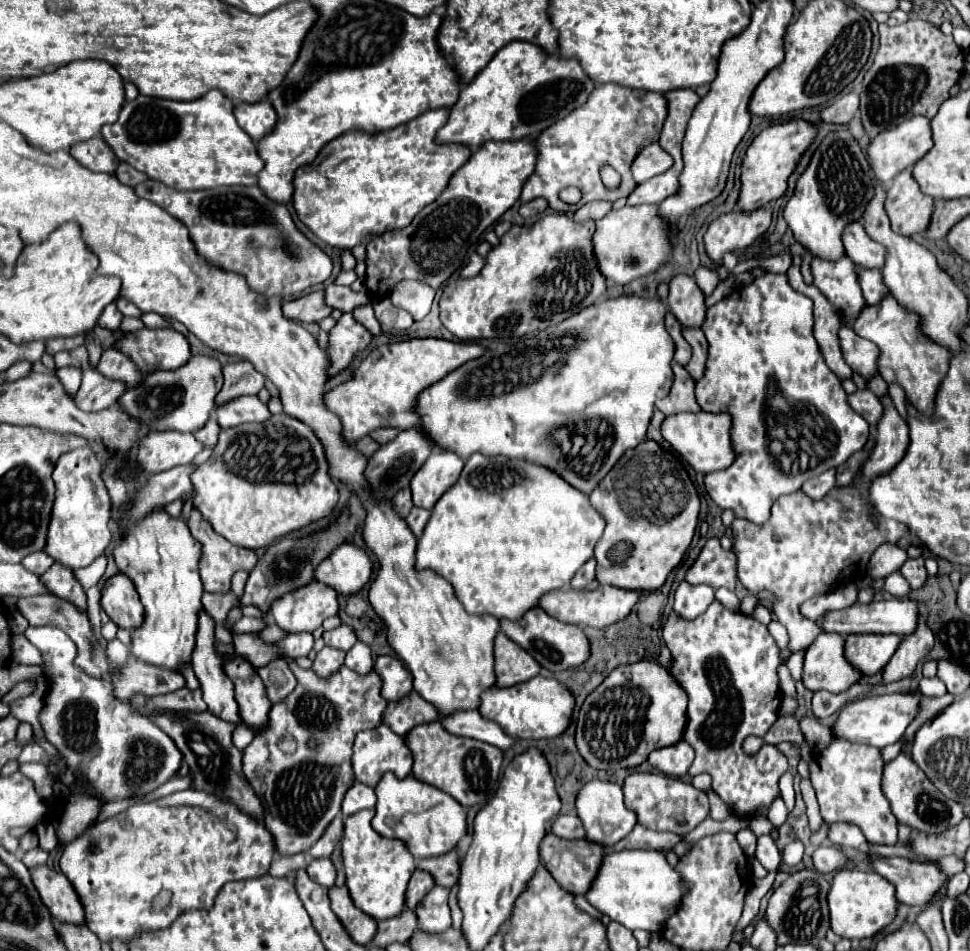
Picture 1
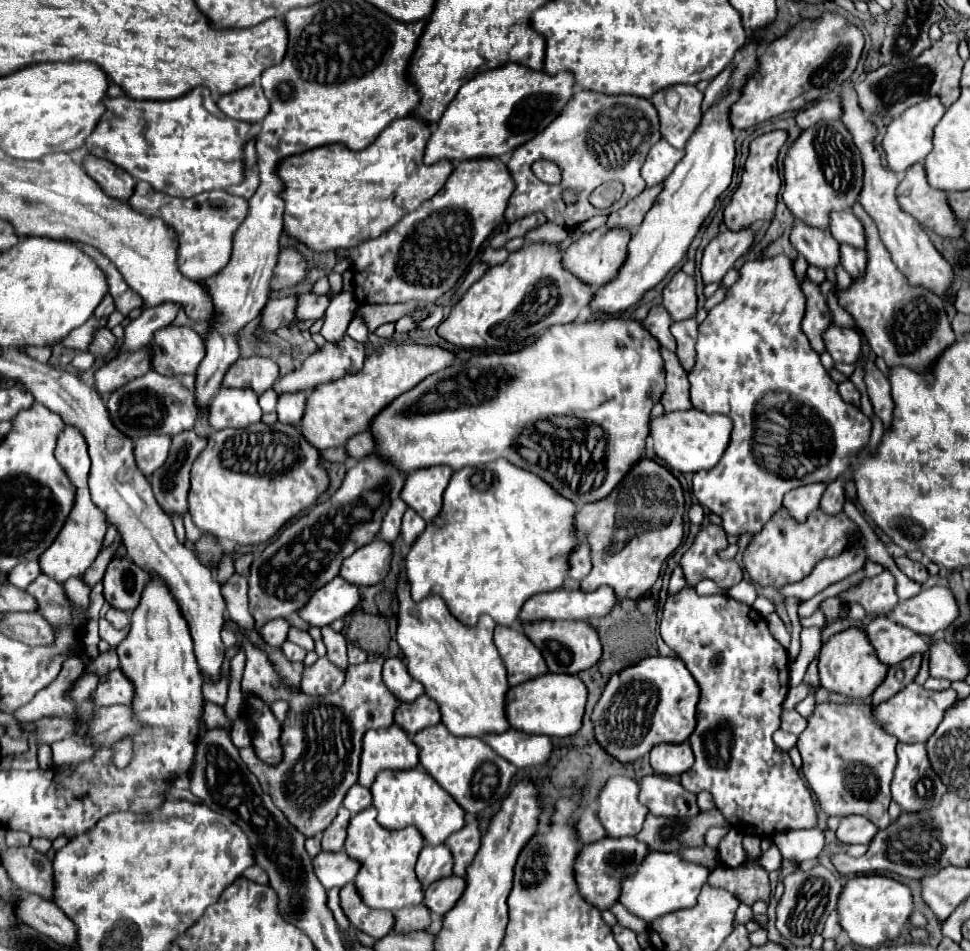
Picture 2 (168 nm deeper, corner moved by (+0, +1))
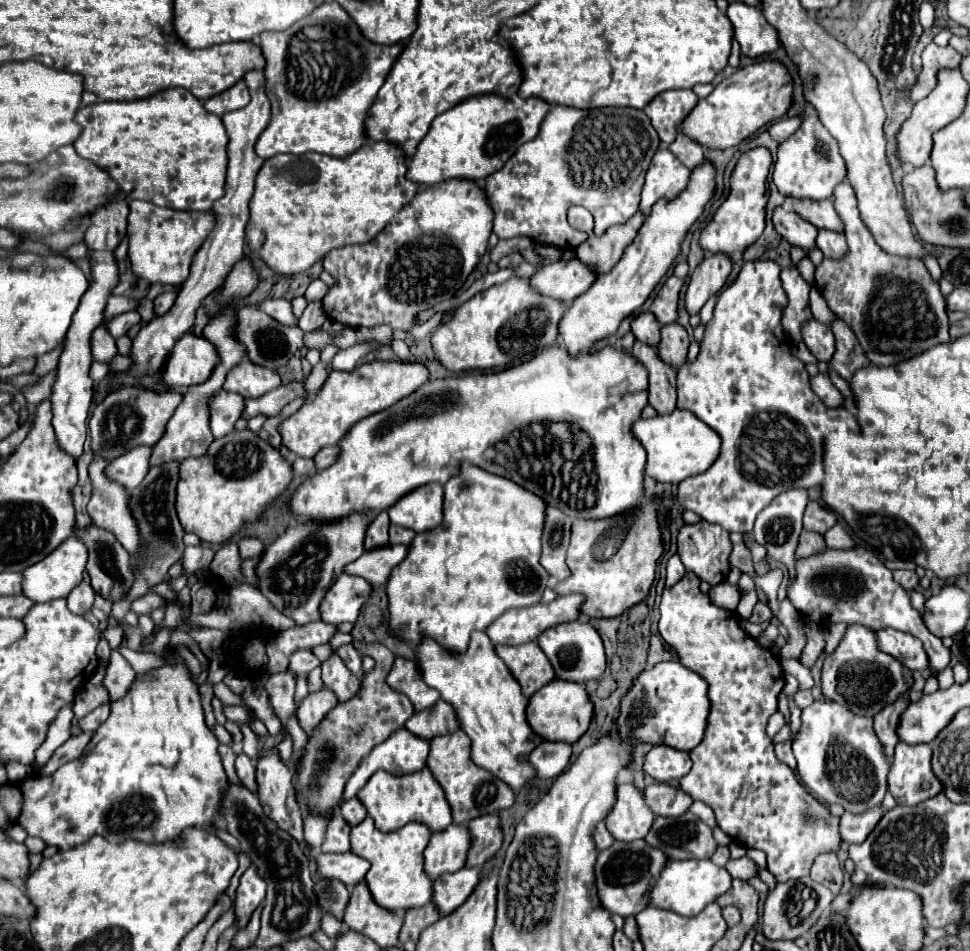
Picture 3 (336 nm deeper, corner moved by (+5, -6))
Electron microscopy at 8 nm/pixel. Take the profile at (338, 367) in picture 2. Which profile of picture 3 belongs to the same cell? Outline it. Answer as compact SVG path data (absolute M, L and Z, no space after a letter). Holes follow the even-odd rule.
M288 383L288 385L280 385L272 391L268 391L266 395L262 395L258 399L246 399L242 419L252 419L256 415L276 417L276 415L280 415L280 409L284 405L288 405L290 401L294 401L300 395L304 395L304 383Z

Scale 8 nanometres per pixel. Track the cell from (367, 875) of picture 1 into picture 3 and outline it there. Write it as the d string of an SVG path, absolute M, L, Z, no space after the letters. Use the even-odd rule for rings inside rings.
M370 817L352 829L352 853L370 861L372 867L366 875L366 883L380 907L390 911L408 911L412 907L422 907L432 899L432 879L424 871L422 857L430 835L432 831L424 823L406 823L400 831L382 833L374 827Z

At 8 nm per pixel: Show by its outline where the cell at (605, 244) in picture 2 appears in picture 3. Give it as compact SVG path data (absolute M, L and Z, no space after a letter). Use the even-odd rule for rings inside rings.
M574 259L544 265L530 279L530 287L544 297L568 303L578 295L582 295L594 281L596 275L592 275L588 267L580 267L580 261Z

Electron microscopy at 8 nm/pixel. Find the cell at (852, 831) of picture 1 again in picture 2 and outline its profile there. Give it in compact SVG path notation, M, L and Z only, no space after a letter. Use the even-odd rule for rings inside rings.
M845 816L837 828L837 838L843 844L869 844L875 834L877 826L861 816Z

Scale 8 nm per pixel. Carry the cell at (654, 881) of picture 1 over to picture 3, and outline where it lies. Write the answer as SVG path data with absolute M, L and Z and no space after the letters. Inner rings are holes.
M710 859L704 861L670 861L662 871L650 893L650 905L660 909L672 909L678 915L694 917L706 905L714 903L720 895L724 895L732 887L730 873L724 867L714 865Z

